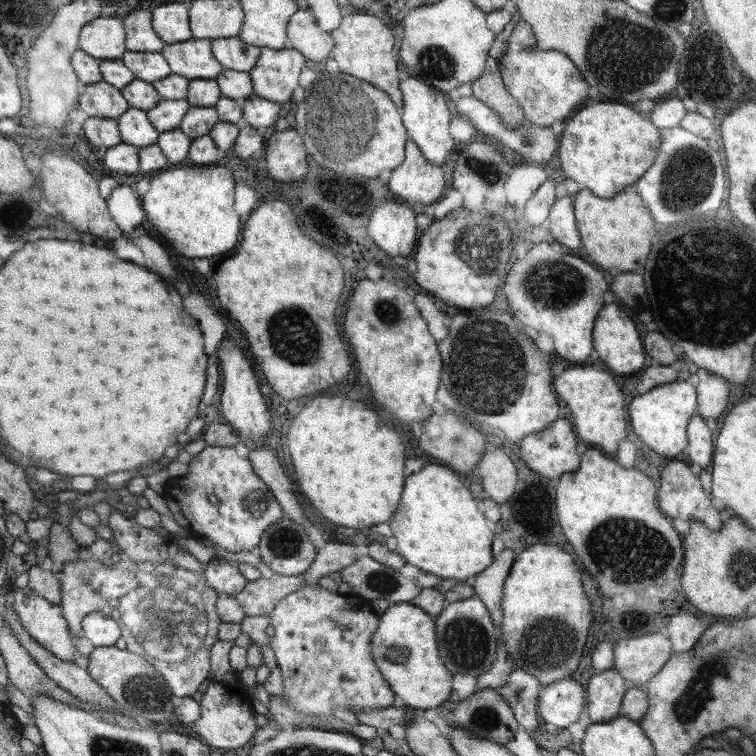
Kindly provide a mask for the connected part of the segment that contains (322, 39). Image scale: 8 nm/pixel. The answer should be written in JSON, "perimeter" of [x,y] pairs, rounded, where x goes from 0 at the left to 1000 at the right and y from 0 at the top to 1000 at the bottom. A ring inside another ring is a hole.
{"perimeter":[[[399,12],[384,25],[381,50],[386,65],[415,82],[431,81],[443,57],[437,44],[427,42],[414,19]]]}

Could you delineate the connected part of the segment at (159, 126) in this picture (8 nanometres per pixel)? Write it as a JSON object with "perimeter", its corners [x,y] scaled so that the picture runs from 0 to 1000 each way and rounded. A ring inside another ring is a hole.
{"perimeter":[[[213,131],[204,143],[194,146],[194,153],[210,176],[222,175],[237,169],[250,140],[250,134],[246,131]]]}

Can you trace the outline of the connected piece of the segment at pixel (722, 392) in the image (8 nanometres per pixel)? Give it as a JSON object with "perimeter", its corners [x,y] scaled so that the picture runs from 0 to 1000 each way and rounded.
{"perimeter":[[[922,489],[923,548],[931,556],[944,557],[963,537],[963,505],[937,489]]]}

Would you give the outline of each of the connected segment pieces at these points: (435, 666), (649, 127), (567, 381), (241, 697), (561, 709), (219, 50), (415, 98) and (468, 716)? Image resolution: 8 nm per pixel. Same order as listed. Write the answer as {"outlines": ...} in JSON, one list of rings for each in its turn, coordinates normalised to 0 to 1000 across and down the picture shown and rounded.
{"outlines":[[[[542,798],[517,799],[504,815],[504,828],[495,836],[493,868],[516,910],[534,926],[537,935],[557,942],[579,937],[599,913],[601,892],[583,873],[577,817]]],[[[791,135],[775,140],[741,179],[743,190],[738,206],[749,233],[802,265],[844,241],[864,220],[876,193],[874,172],[869,165],[823,138]]],[[[757,484],[749,492],[733,501],[733,516],[738,519],[738,529],[743,529],[759,553],[759,565],[763,566],[765,577],[780,591],[790,591],[802,602],[813,602],[820,589],[828,582],[828,542],[825,542],[825,521],[820,511],[812,505],[807,495],[799,489],[786,487],[767,487]]],[[[288,845],[283,851],[280,865],[282,886],[275,901],[275,910],[265,926],[265,948],[251,958],[251,966],[257,967],[267,979],[284,991],[312,992],[320,989],[333,979],[339,970],[339,952],[336,952],[336,937],[331,918],[323,918],[320,902],[315,899],[315,889],[302,878],[302,862],[310,854],[310,849]]],[[[758,896],[743,897],[743,899],[735,899],[730,905],[718,907],[710,927],[714,947],[720,950],[721,955],[728,962],[742,964],[749,964],[758,955],[765,954],[775,934],[778,934],[776,914],[772,914],[770,906]]],[[[315,49],[283,52],[280,65],[296,91],[315,95],[333,94],[340,87],[341,78],[345,77],[345,63],[325,58]]],[[[542,98],[534,102],[530,111],[532,130],[534,140],[532,143],[532,155],[536,159],[536,168],[541,171],[542,183],[550,188],[553,196],[562,208],[574,220],[585,220],[585,209],[590,209],[590,204],[598,198],[601,185],[593,177],[593,167],[598,159],[598,151],[590,140],[587,127],[579,119],[571,119],[569,112],[558,106],[548,106],[548,101]]],[[[651,910],[632,913],[627,921],[607,927],[593,946],[585,947],[585,952],[590,955],[590,960],[595,962],[595,966],[610,964],[630,976],[640,976],[640,979],[648,979],[656,984],[668,985],[675,975],[680,975],[687,967],[679,938],[675,937],[668,922],[661,921],[657,911]]]]}

